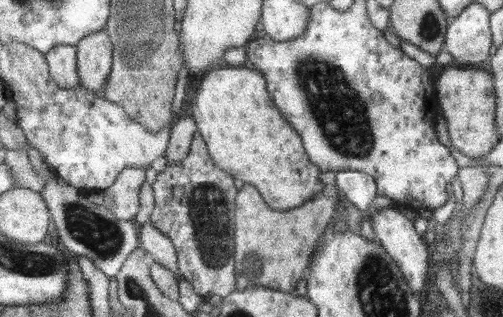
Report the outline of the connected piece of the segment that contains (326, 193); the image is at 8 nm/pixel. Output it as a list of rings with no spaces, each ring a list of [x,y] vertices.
[[[321,172],[324,190],[290,210],[270,209],[259,190],[244,184],[236,196],[235,208],[235,275],[239,291],[264,284],[280,293],[295,293],[300,279],[307,276],[313,251],[319,239],[331,227],[335,205],[340,201],[336,191],[336,173]]]

